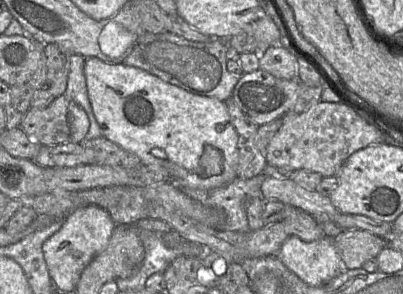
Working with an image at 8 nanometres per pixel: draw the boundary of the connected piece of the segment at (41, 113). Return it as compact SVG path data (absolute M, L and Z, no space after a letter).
M61 95L45 108L30 107L21 121L20 128L42 146L69 142L69 103L70 100Z

